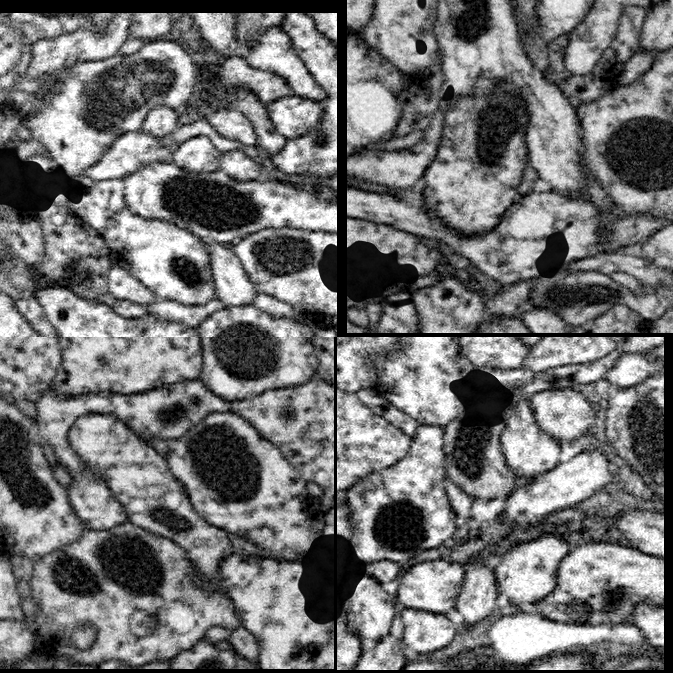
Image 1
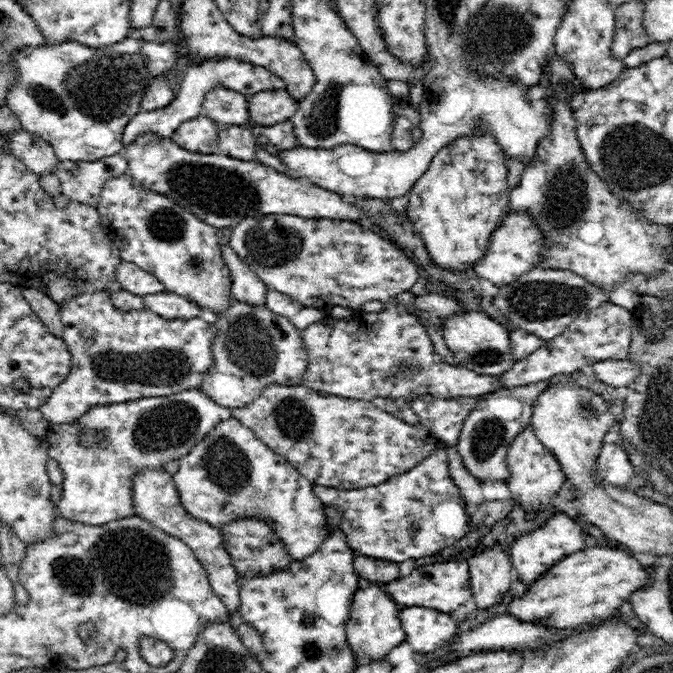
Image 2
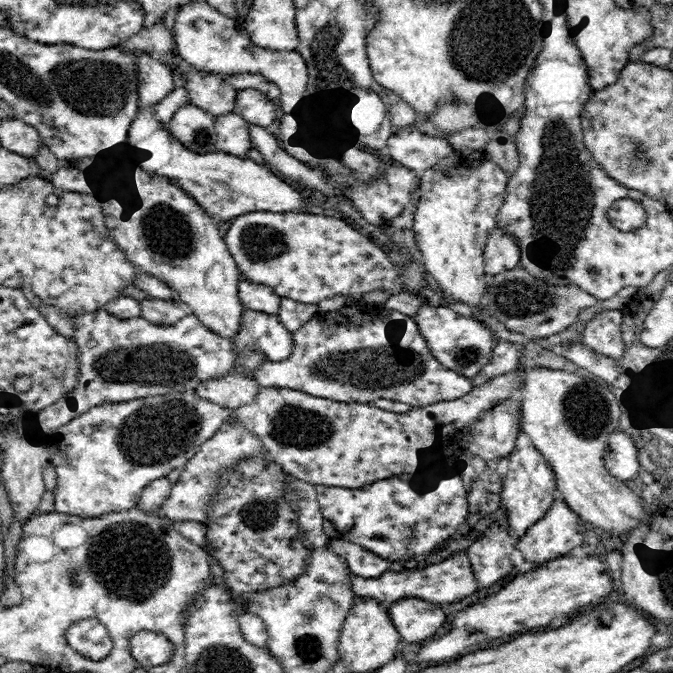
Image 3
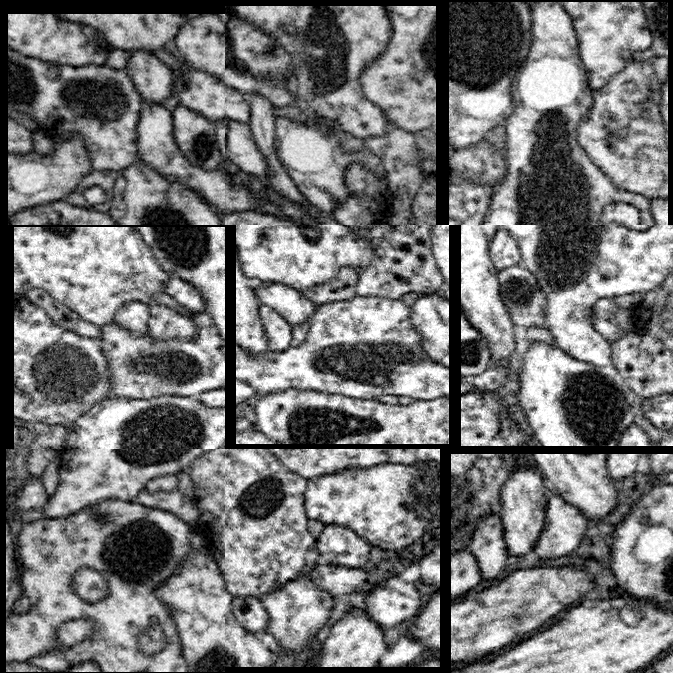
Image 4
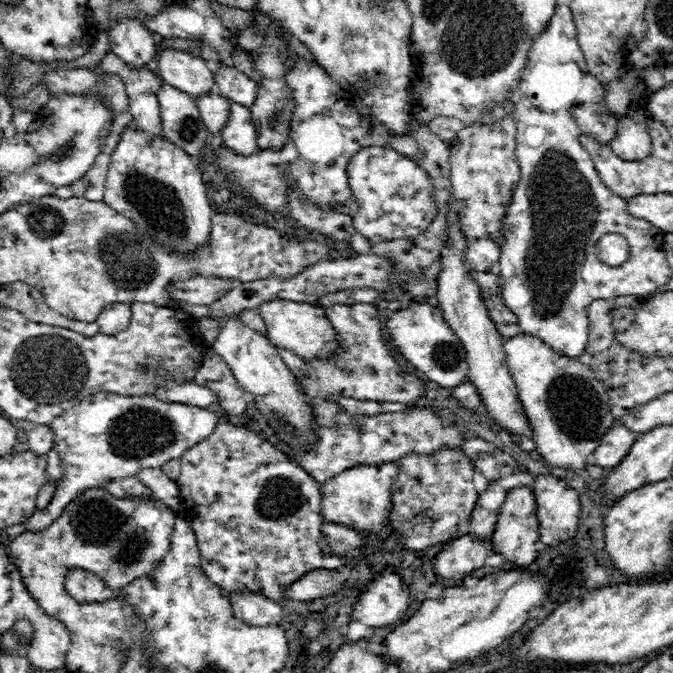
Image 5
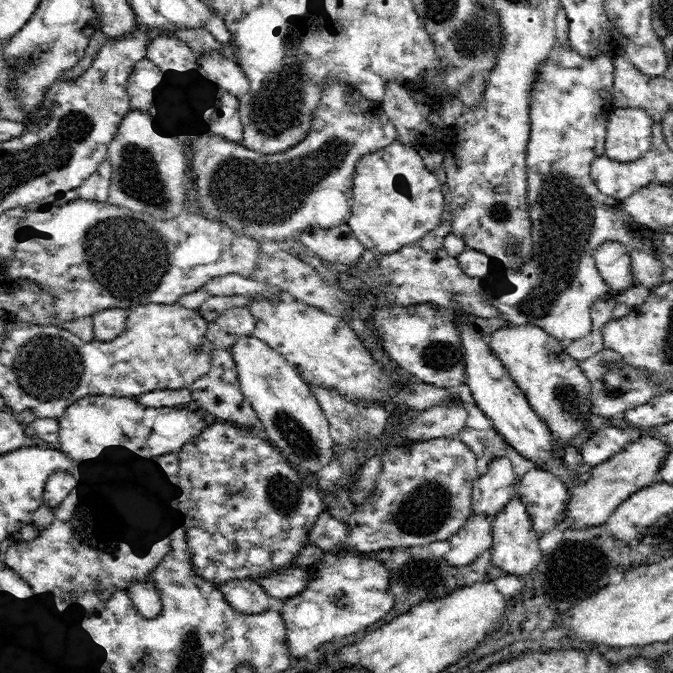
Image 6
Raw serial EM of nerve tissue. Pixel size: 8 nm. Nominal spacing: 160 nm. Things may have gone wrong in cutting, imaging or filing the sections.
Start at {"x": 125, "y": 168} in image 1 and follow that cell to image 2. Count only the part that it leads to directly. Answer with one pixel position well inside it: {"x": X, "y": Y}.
{"x": 199, "y": 80}

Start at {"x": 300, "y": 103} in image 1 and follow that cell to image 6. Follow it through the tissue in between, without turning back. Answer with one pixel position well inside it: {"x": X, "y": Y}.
{"x": 220, "y": 70}

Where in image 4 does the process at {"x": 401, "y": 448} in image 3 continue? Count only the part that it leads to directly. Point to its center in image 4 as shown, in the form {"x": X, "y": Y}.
{"x": 334, "y": 436}

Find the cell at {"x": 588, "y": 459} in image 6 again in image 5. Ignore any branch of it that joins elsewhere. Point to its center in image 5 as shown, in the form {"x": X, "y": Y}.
{"x": 616, "y": 443}

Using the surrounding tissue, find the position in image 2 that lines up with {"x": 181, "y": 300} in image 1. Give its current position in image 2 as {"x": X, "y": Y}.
{"x": 181, "y": 288}

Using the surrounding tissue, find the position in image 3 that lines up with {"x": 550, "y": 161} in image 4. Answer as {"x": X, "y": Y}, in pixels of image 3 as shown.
{"x": 556, "y": 159}

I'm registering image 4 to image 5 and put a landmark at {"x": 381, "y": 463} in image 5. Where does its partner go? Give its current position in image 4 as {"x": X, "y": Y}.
{"x": 372, "y": 456}

